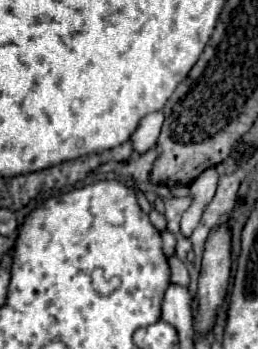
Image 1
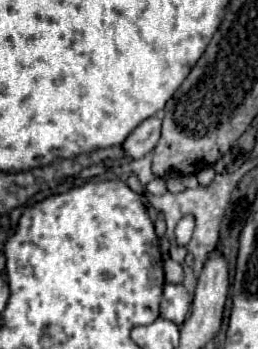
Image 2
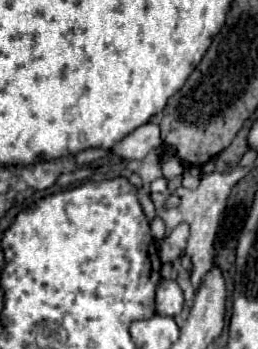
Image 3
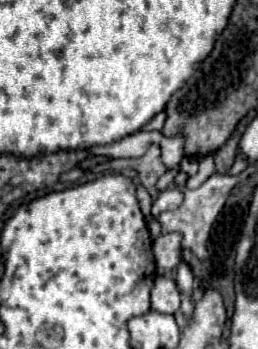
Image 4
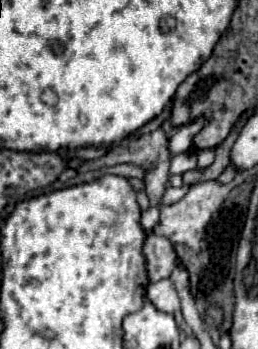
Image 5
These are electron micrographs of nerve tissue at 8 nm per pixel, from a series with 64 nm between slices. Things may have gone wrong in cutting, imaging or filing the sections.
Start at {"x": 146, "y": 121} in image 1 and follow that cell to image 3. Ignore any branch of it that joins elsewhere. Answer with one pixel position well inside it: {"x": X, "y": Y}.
{"x": 136, "y": 146}

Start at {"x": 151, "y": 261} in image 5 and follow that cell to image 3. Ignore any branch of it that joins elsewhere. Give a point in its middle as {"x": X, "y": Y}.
{"x": 173, "y": 247}

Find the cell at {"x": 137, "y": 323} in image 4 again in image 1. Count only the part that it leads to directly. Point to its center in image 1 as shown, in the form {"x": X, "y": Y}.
{"x": 158, "y": 344}

